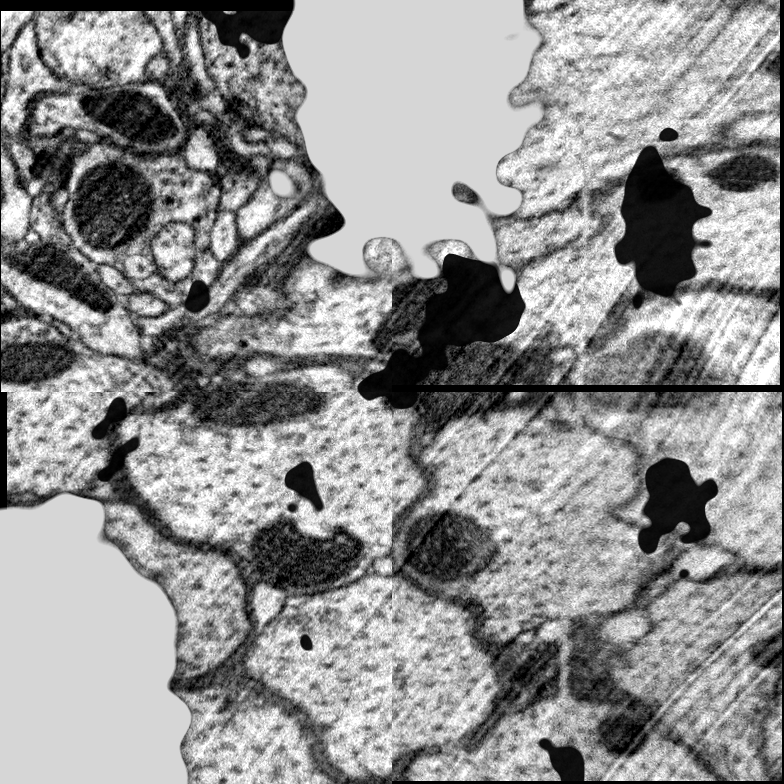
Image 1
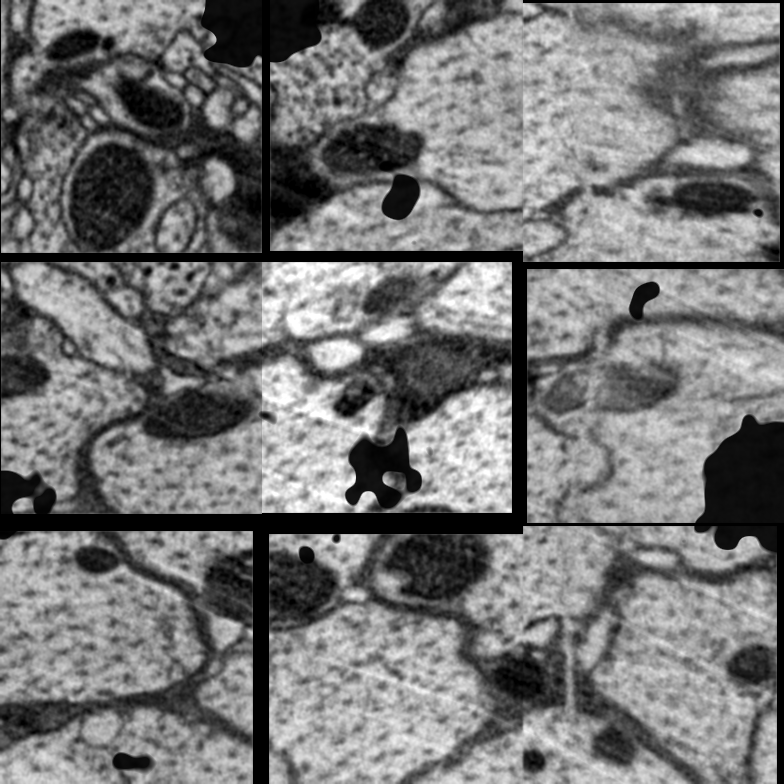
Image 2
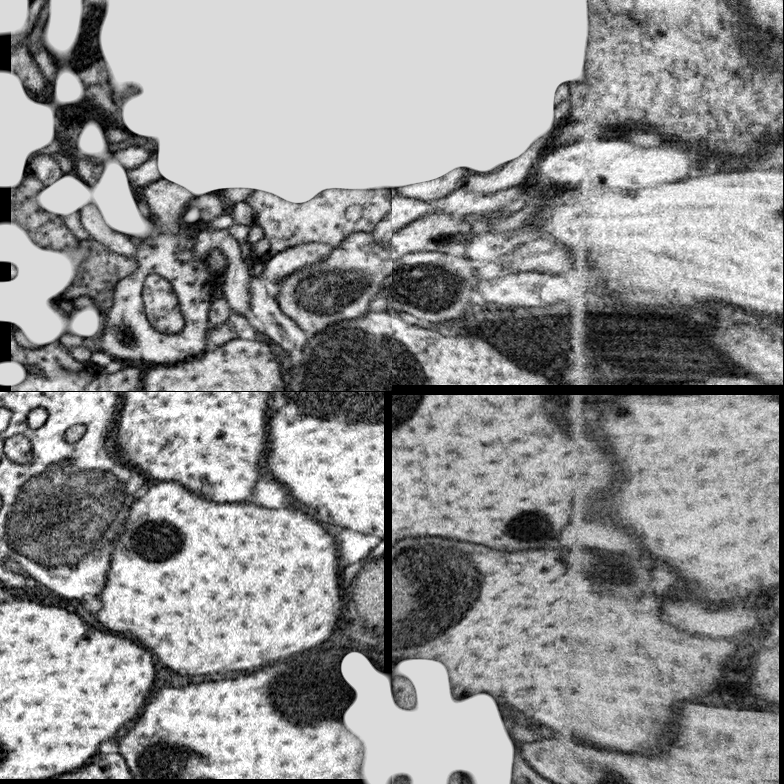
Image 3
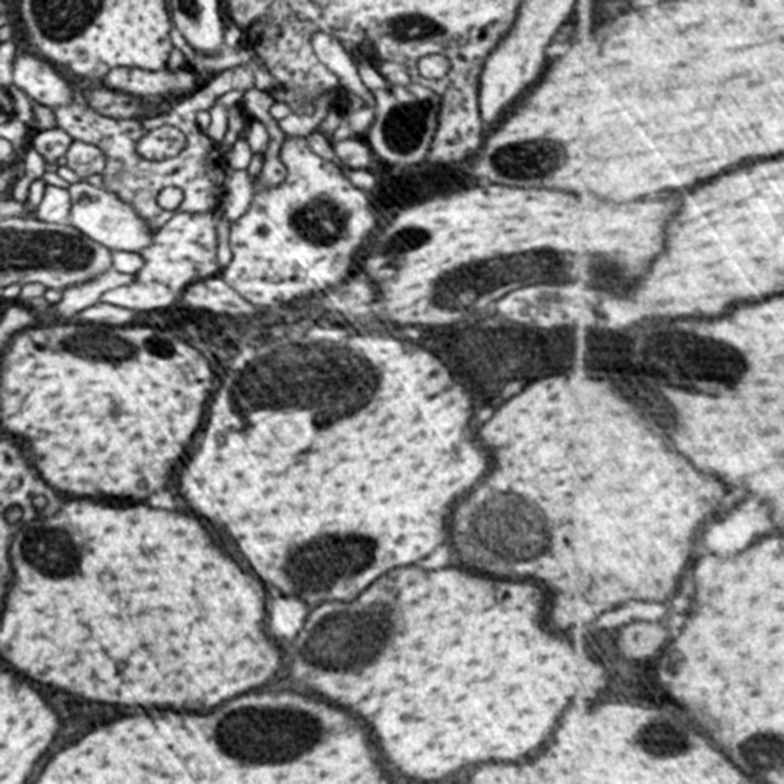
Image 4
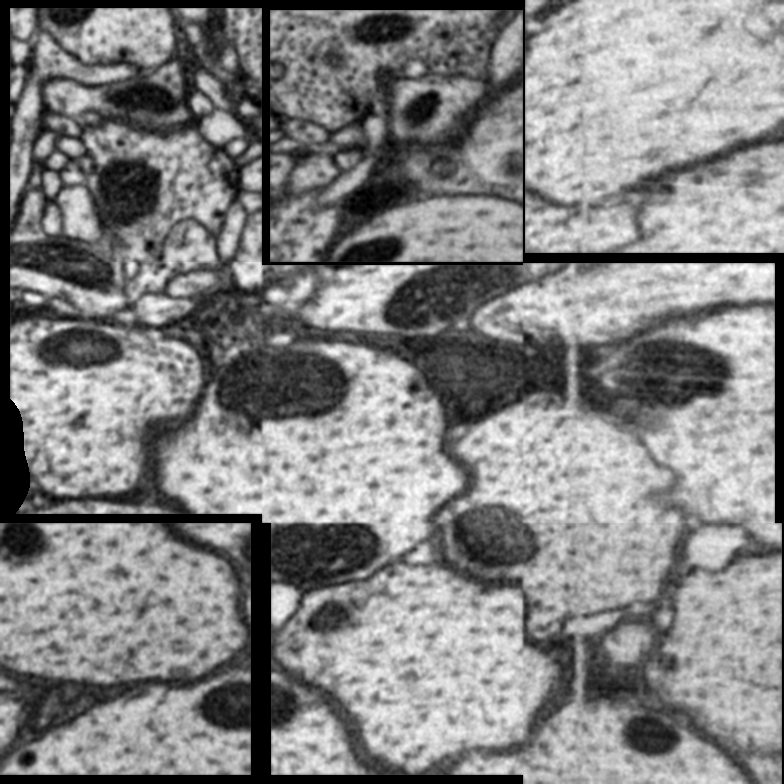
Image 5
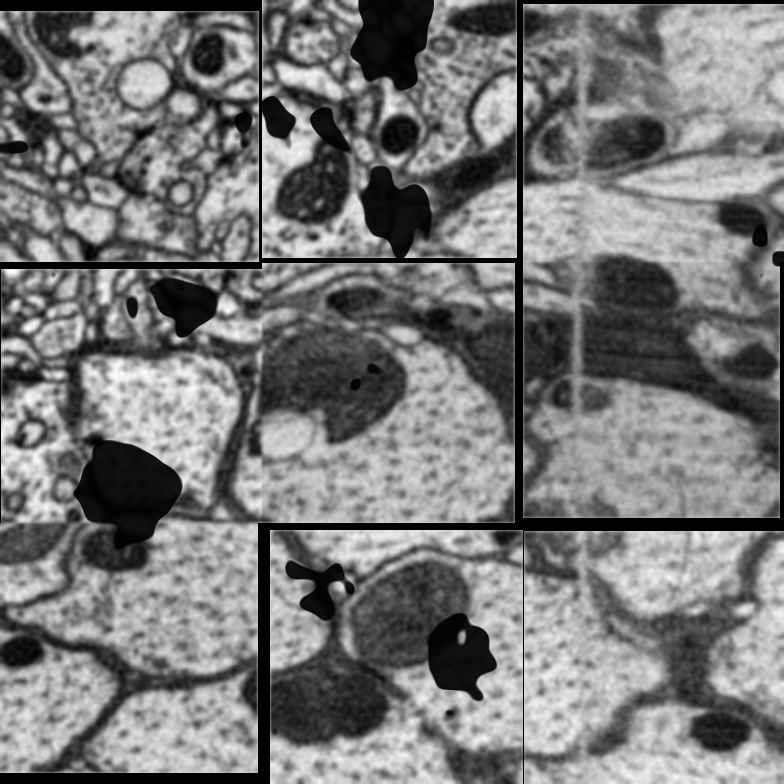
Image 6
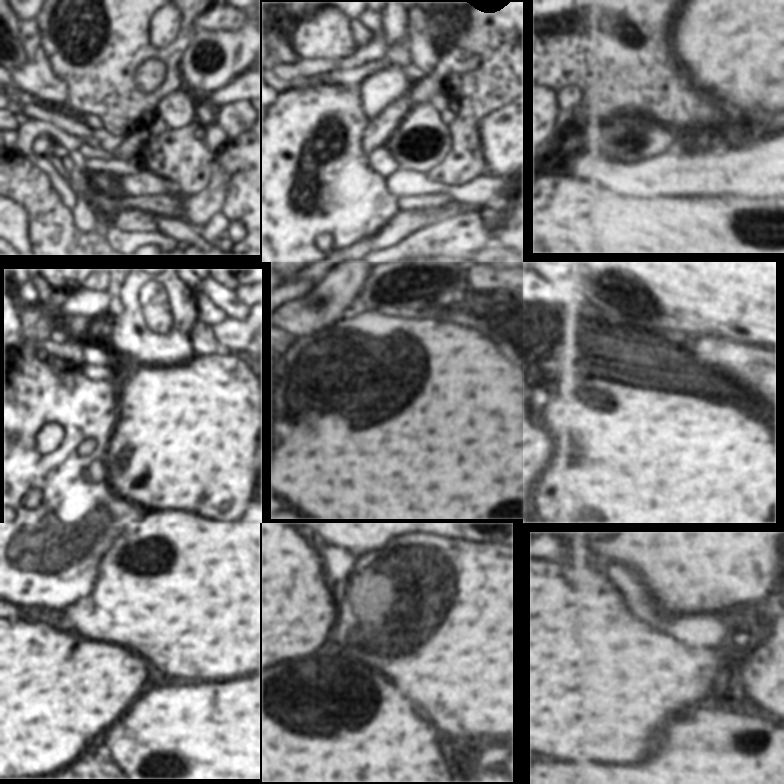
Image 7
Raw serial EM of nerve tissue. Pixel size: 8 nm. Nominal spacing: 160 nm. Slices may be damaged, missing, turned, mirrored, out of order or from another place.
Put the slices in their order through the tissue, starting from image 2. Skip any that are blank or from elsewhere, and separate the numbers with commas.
2, 1, 5, 4, 6, 7, 3

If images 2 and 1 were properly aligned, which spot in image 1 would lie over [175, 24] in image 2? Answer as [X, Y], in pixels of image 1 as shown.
[170, 59]

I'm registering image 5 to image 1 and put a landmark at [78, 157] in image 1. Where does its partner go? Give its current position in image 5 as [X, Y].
[91, 154]

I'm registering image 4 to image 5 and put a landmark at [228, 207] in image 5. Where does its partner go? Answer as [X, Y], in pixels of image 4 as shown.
[221, 206]

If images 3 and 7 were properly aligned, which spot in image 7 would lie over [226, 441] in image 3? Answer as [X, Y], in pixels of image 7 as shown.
[244, 465]

